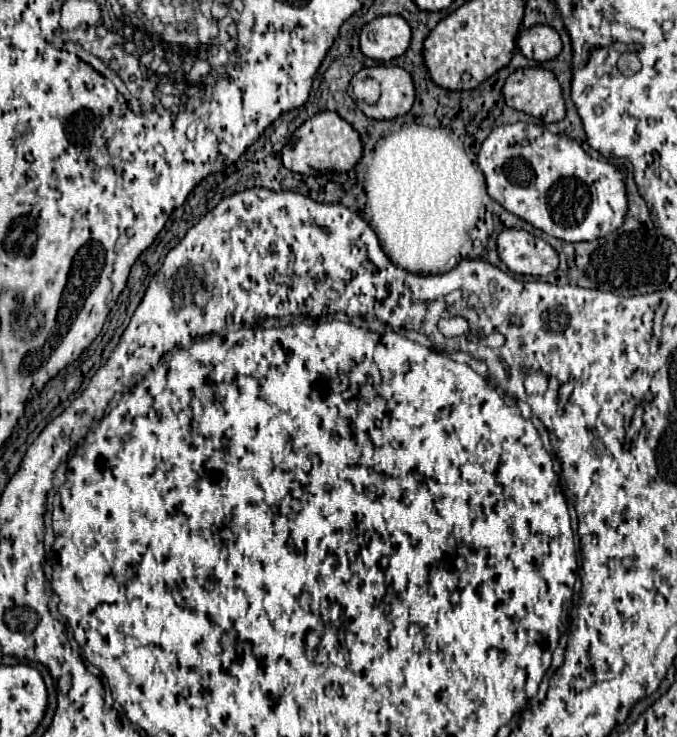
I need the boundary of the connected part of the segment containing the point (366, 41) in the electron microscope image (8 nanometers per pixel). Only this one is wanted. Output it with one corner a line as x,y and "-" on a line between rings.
378,16
360,34
360,48
374,60
392,60
402,56
412,40
412,28
402,16

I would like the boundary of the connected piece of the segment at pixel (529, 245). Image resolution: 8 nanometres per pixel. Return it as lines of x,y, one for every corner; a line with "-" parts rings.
516,228
502,230
498,236
498,254
512,272
530,276
548,276
560,264
558,252
548,242

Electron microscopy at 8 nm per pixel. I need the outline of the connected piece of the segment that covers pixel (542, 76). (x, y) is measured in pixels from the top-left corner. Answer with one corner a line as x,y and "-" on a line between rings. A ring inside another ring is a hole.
540,66
518,68
508,76
502,94
508,106
532,114
546,124
560,122
566,116
562,88
554,72

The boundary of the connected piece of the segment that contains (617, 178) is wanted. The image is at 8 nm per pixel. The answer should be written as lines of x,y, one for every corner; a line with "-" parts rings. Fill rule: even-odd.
506,124
484,140
478,164
486,176
488,194
508,212
564,242
602,238
624,224
628,212
626,170
606,160
594,160
578,142
552,134
538,124

